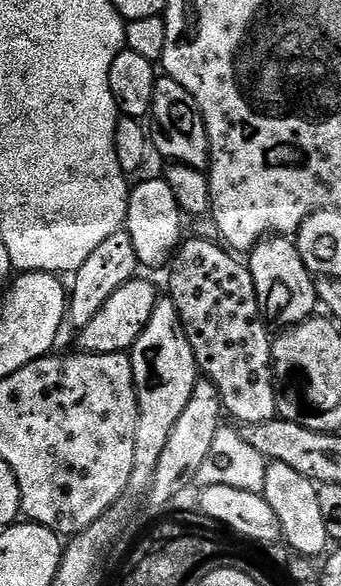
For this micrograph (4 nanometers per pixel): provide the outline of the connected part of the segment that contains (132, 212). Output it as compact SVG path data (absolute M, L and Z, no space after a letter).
M160 178L157 180L142 180L138 181L130 189L127 199L127 221L125 228L133 240L134 251L137 252L140 265L146 270L161 270L163 271L170 265L180 244L183 240L181 232L185 230L185 222L183 226L183 213L180 206L177 204L177 198L173 194L173 190L169 187L166 179Z

